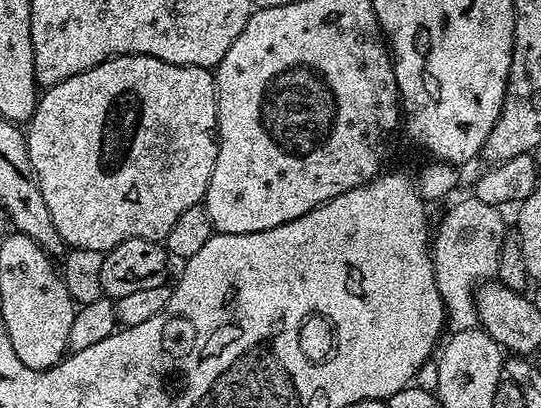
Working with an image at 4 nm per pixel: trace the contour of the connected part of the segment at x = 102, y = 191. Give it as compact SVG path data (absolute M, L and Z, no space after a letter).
M143 54L117 55L109 58L107 62L96 64L60 84L49 87L39 97L38 106L24 130L28 156L38 177L40 192L44 192L44 204L48 204L52 224L56 224L56 232L60 232L67 247L75 250L92 248L103 252L116 248L116 244L129 238L143 238L153 242L165 240L168 232L172 232L172 224L176 224L176 220L180 220L180 216L184 216L188 208L199 205L205 199L206 189L212 180L212 168L216 168L217 132L218 86L214 82L214 74L205 66L168 64L164 60L156 60Z

